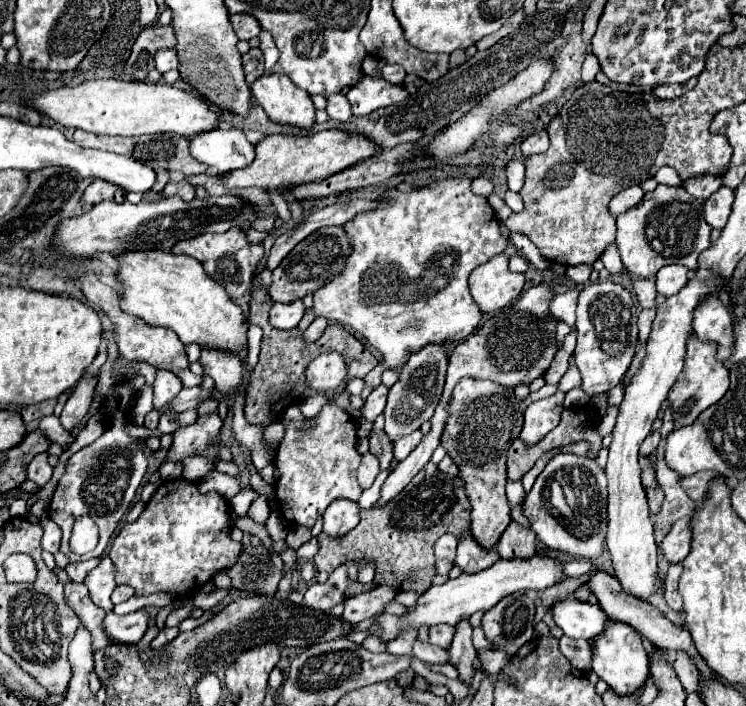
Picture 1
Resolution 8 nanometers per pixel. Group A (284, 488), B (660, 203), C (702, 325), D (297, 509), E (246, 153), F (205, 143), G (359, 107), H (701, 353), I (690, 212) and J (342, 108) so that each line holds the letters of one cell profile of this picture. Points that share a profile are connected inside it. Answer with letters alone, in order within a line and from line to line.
A D
B I
C
E F
G
H
J

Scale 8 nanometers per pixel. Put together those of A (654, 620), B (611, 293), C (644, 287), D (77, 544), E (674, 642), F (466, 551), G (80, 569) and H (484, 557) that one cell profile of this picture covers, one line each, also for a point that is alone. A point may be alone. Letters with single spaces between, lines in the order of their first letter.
A E
B
C
D
F H
G

